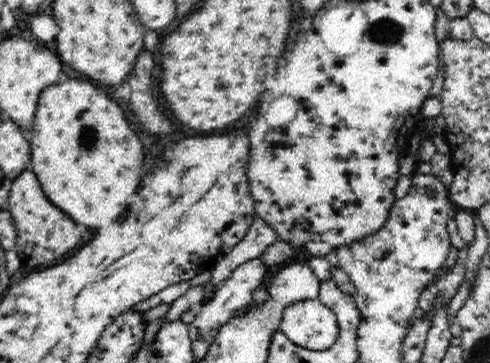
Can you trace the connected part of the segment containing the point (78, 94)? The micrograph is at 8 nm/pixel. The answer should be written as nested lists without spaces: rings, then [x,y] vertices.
[[[84,78],[47,85],[40,90],[38,107],[28,131],[31,143],[29,165],[42,183],[42,190],[55,206],[66,211],[74,221],[94,229],[106,229],[124,215],[124,207],[140,183],[140,169],[144,161],[144,145],[136,135],[134,125],[128,121],[118,101],[104,101],[110,99],[104,89]]]

